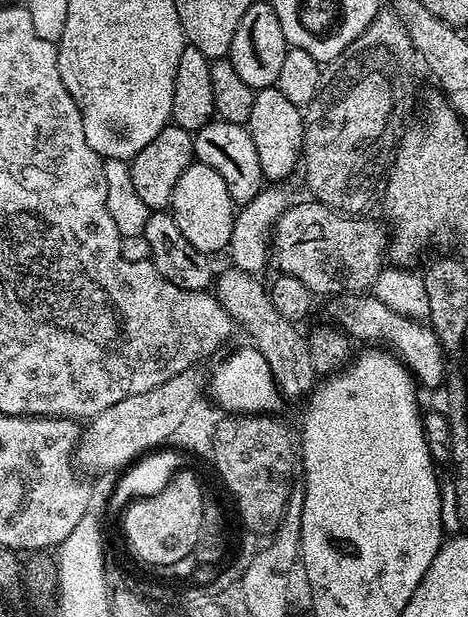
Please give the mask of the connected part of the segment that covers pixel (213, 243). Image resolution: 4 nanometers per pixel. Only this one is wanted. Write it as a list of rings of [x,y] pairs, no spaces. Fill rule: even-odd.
[[[194,161],[186,173],[178,177],[178,185],[174,185],[170,214],[178,229],[182,229],[182,237],[186,237],[194,249],[212,257],[215,256],[215,251],[220,251],[223,247],[225,250],[231,244],[238,211],[226,190],[226,181],[222,181],[222,177],[218,177],[210,165]]]

